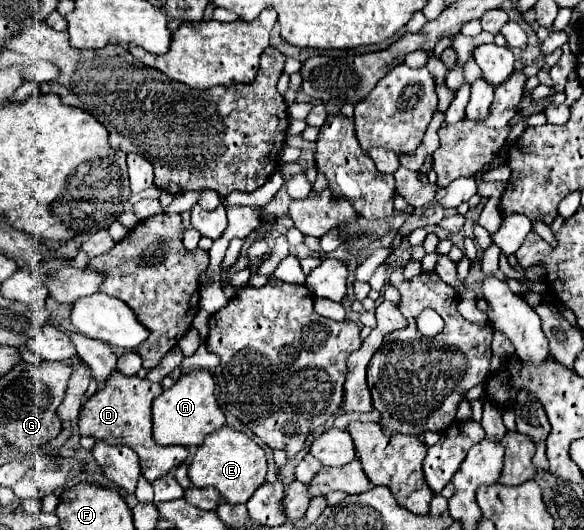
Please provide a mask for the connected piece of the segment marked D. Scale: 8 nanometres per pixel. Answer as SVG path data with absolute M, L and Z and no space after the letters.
M113 372L105 388L99 388L97 394L83 404L79 414L79 434L93 436L95 440L105 440L109 444L123 444L135 450L141 462L143 476L149 482L157 480L157 476L171 474L177 466L181 466L187 460L189 450L185 446L161 446L151 436L151 402L161 392L161 384L141 380L139 376L123 376L119 372Z

